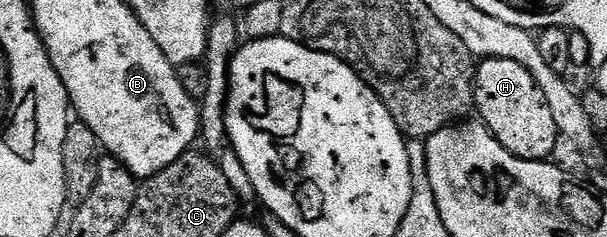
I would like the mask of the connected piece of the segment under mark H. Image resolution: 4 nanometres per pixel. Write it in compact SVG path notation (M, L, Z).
M480 60L477 76L473 79L473 106L480 122L495 136L499 145L515 157L545 161L559 144L555 116L547 105L547 97L543 97L543 89L539 89L535 77L531 77L519 61Z

